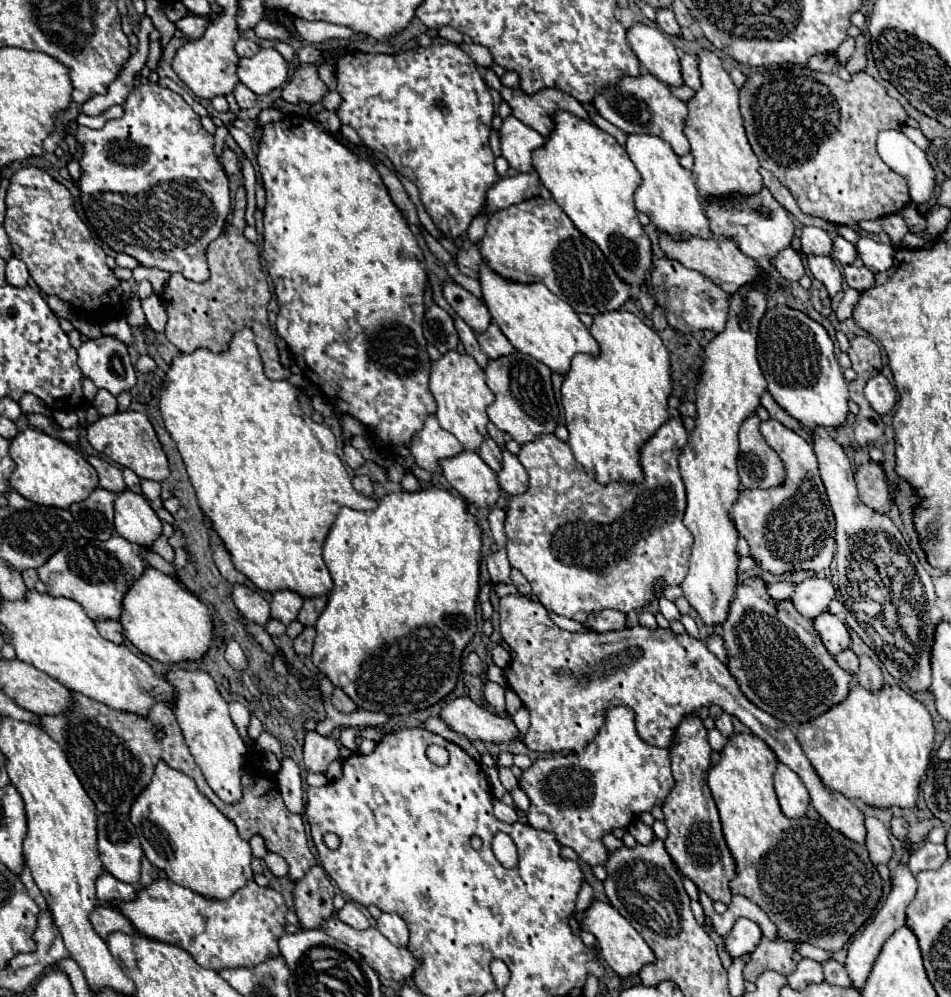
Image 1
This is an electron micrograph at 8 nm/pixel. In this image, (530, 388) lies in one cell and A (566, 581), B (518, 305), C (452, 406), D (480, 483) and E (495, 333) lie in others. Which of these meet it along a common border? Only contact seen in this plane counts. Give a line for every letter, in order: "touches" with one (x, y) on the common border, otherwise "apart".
A: touches (536, 438)
B: touches (535, 359)
C: touches (492, 393)
D: apart
E: touches (503, 355)

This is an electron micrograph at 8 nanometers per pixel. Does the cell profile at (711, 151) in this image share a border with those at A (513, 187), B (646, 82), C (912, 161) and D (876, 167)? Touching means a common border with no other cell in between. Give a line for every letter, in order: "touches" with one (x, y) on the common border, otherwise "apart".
A: apart
B: touches (684, 128)
C: apart
D: touches (745, 129)

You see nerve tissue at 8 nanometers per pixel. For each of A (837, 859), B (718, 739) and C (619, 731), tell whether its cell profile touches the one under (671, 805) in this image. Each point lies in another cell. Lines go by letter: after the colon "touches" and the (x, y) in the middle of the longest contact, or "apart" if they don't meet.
A: touches (722, 831)
B: touches (708, 742)
C: touches (672, 776)

